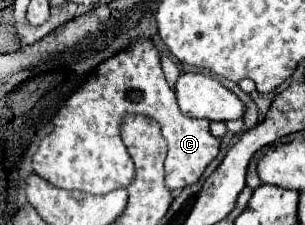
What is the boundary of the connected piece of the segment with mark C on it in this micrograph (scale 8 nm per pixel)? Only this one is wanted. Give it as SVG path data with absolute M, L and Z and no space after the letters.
M136 38L124 50L104 60L92 72L90 92L74 92L52 118L54 130L40 142L32 162L34 172L56 188L76 188L90 194L106 194L128 186L135 176L134 162L126 154L120 124L124 112L154 118L168 142L166 188L182 190L200 180L206 166L218 156L220 140L210 134L208 120L186 118L176 104L174 90L168 86L160 68L160 52L150 38Z

